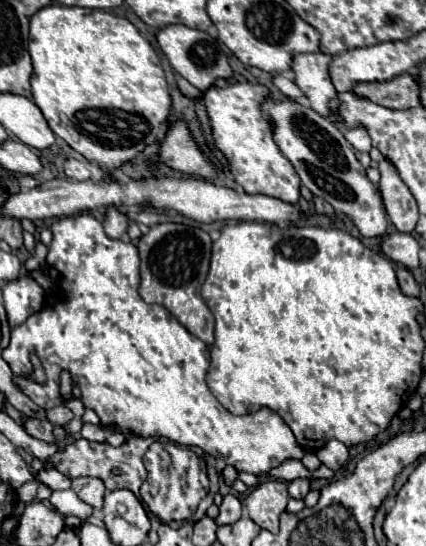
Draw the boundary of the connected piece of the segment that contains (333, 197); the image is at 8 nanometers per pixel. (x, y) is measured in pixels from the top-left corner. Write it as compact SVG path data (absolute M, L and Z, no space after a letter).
M295 100L277 102L267 116L273 122L275 142L283 156L295 166L301 184L315 196L327 200L339 214L349 216L365 238L383 236L387 232L389 218L383 210L383 200L379 198L379 186L367 178L367 168L361 166L343 132L337 130L329 118L319 116L315 110Z

